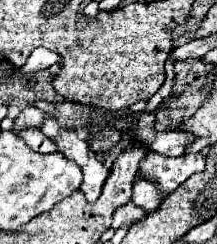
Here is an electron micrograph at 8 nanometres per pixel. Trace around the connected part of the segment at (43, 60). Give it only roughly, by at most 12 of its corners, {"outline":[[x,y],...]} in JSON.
{"outline":[[39,47],[27,63],[17,69],[19,75],[33,77],[35,73],[59,63],[55,51]]}

